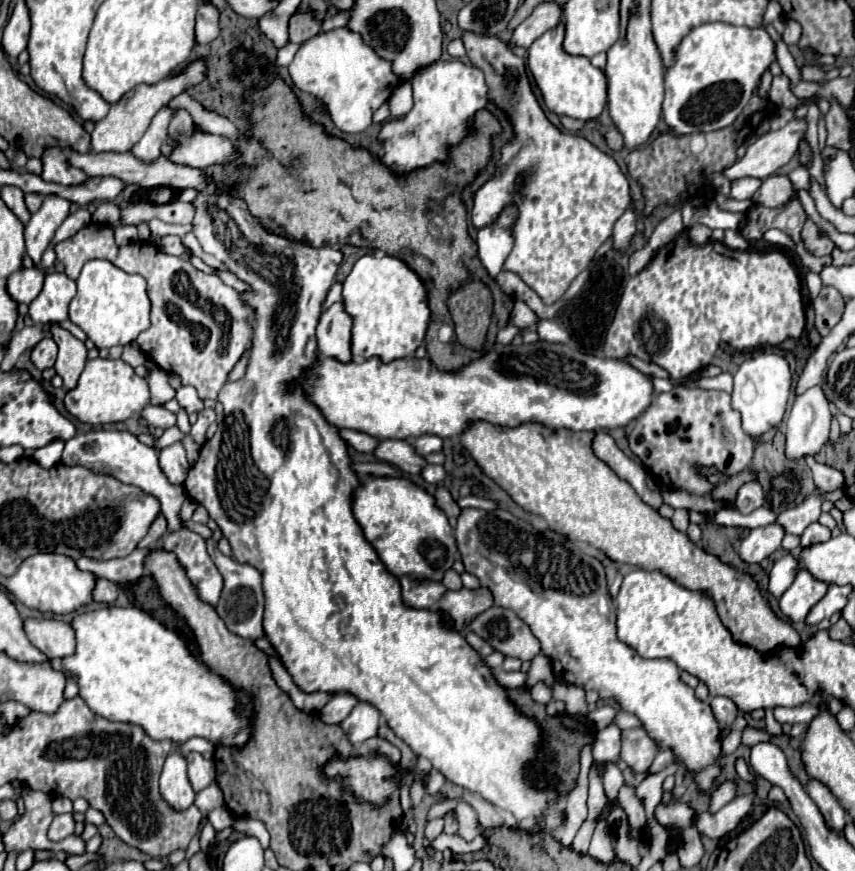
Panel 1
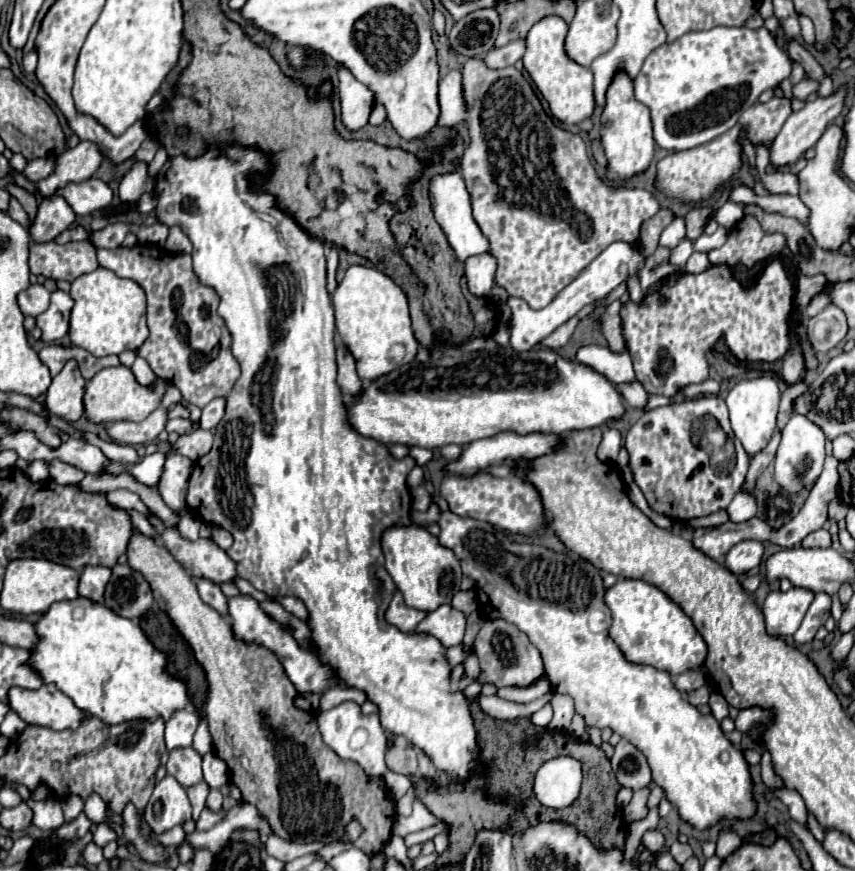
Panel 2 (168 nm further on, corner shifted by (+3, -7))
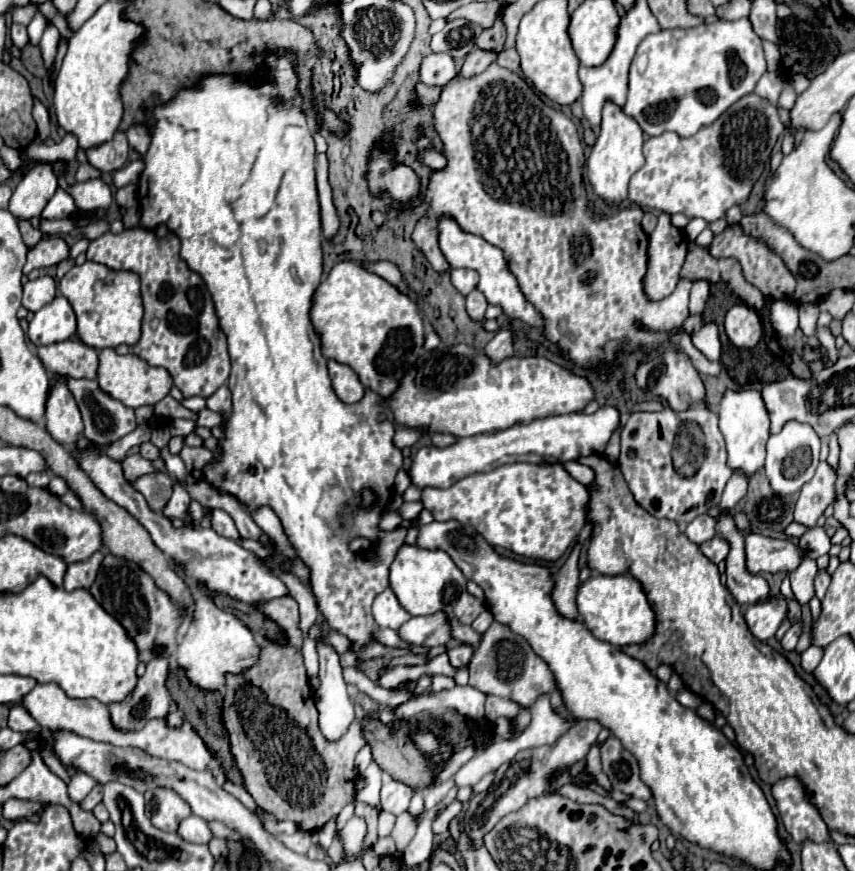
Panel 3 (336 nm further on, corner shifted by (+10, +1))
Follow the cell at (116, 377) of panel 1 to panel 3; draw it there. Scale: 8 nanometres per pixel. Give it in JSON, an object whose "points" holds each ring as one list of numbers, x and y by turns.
{"points":[[103,349,99,353,99,383,105,393,113,395,113,399,125,403,125,407,137,409,141,405,155,405,167,397,173,387,173,377,167,369,153,367,135,353,117,355,113,349]]}

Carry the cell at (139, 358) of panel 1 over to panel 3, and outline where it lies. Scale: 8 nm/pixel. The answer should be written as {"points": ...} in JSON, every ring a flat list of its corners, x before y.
{"points":[[79,339,37,347,37,355,51,375,53,371,61,371,63,375,73,375,75,379,97,379,99,351]]}

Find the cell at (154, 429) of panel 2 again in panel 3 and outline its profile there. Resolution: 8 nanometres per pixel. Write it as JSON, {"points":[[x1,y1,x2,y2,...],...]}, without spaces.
{"points":[[53,375,53,379,65,379,67,383,67,389,71,391,71,395,75,397,75,403,81,411,81,417,83,417,83,423,85,423,85,437,91,439,93,443,113,443,117,441,119,437,131,433,135,427,137,427,137,421,135,421,135,413,133,409,125,407,123,403,119,403,117,399,109,397,97,381,91,381,91,379,73,379,69,375]]}

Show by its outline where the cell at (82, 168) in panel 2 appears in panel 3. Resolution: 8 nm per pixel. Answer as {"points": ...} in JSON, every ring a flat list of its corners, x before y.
{"points":[[49,163,37,165,31,169,17,189,13,191,13,197,9,201,9,211,17,221,31,221,33,217,39,217,47,201,57,191,57,177]]}

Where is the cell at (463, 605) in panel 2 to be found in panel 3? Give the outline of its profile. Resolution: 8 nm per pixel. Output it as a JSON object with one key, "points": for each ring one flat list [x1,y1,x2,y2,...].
{"points":[[453,627,453,639,457,639,459,643,477,647,481,643,481,633,473,631,471,627]]}

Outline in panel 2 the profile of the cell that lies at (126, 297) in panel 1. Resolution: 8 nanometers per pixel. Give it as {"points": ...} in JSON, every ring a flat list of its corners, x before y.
{"points":[[98,267,96,271,80,275,72,283,70,297,74,299,68,331,72,345,82,347,96,357,106,357,112,353,120,355,126,349,138,351,146,341,146,295,136,281,122,279,114,271]]}

